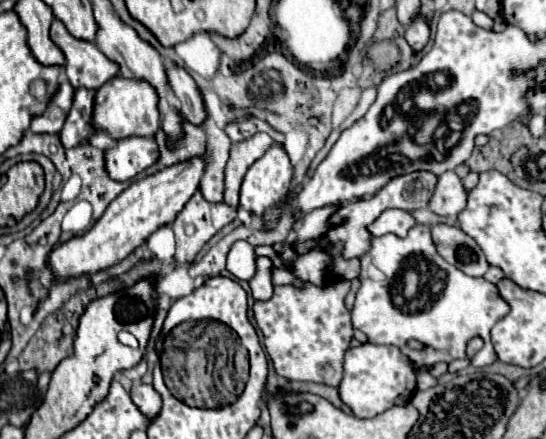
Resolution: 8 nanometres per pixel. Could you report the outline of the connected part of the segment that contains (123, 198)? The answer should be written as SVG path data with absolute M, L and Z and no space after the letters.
M192 157L184 163L164 167L162 171L134 181L126 191L122 191L96 221L96 225L82 237L70 239L48 257L52 273L64 281L68 277L78 277L82 273L98 273L104 267L112 267L126 259L138 245L142 245L158 227L168 225L184 209L190 197L198 191L200 179L204 175L204 157Z

